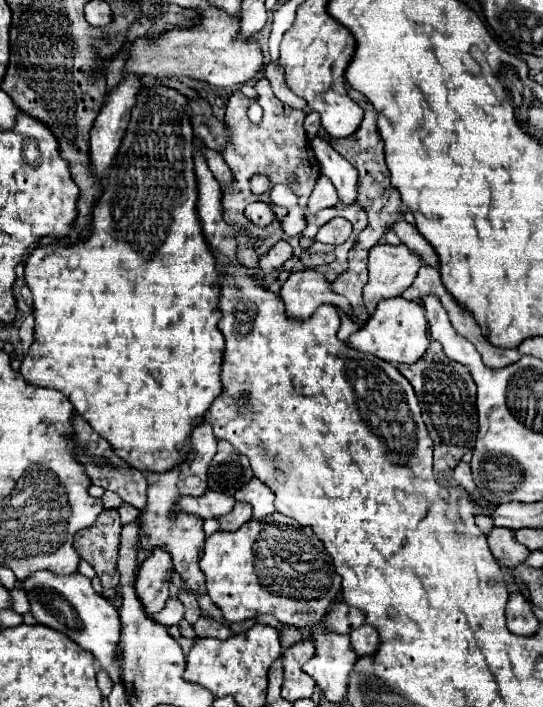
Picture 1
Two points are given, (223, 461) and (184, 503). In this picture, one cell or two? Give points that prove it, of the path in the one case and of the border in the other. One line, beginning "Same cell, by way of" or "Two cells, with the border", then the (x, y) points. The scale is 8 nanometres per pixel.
Two cells, with the border (209, 489), (224, 494), (234, 495)

